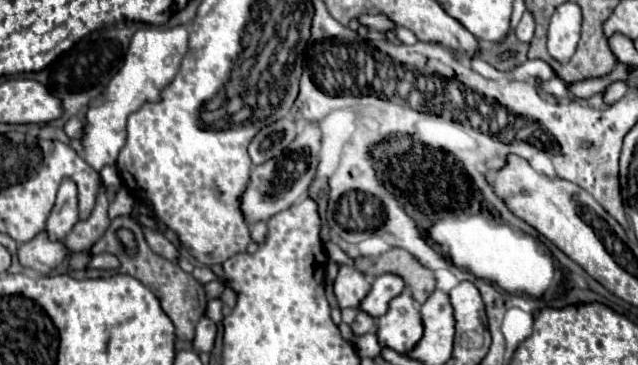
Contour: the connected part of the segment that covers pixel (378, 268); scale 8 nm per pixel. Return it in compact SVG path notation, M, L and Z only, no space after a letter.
M398 247L382 253L378 259L374 259L374 275L382 273L394 273L404 279L406 287L410 289L414 301L424 303L428 295L436 289L434 271L422 267L408 251L402 251Z

